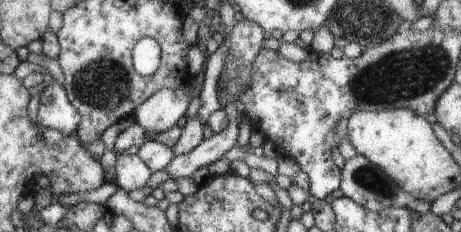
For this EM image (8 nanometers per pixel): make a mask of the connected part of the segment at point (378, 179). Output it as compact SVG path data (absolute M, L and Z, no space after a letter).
M356 155L350 160L346 160L343 169L343 187L341 188L344 197L350 198L356 204L362 205L363 208L370 209L373 212L382 211L387 207L408 208L418 214L429 213L431 203L425 199L418 199L400 187L394 180L391 180L387 172L382 168L371 164L369 159L364 156Z

